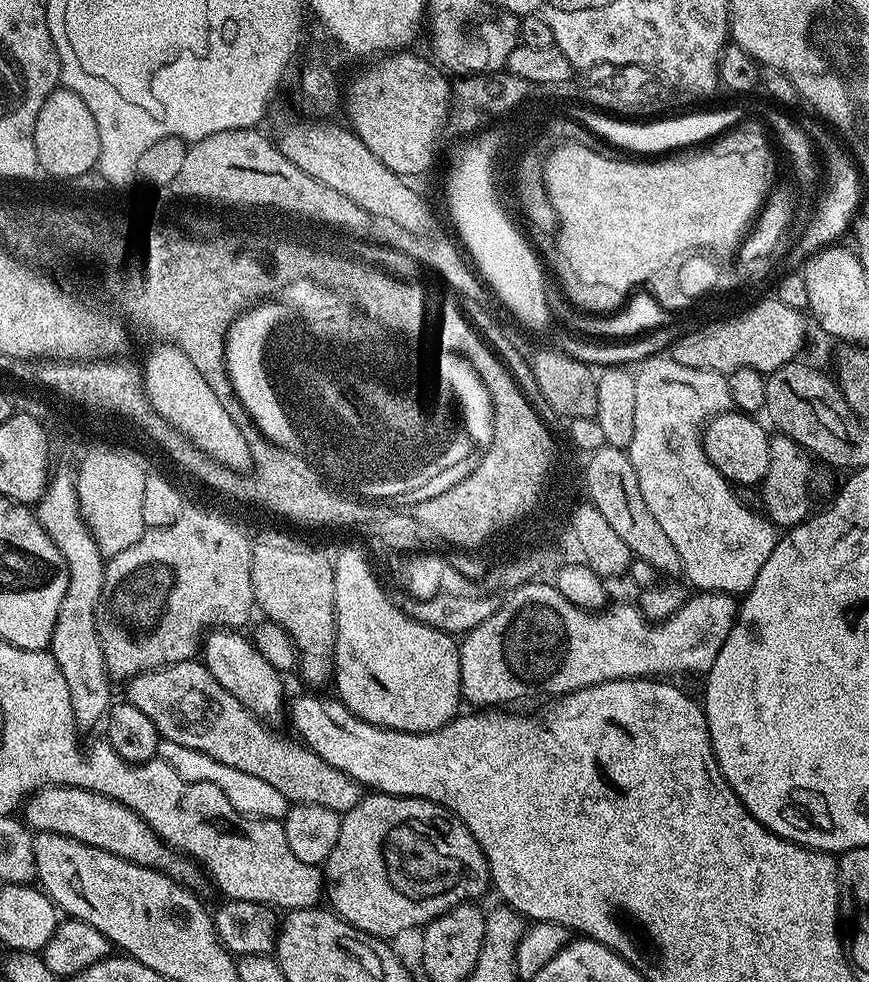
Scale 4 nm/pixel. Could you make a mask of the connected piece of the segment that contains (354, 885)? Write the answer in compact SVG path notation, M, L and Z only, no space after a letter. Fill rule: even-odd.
M365 795L349 812L343 813L338 830L338 842L334 842L334 850L330 850L322 871L326 881L326 900L329 900L328 904L334 909L335 914L350 926L354 926L368 935L381 938L391 938L390 936L396 936L399 932L406 931L407 928L418 927L417 929L419 929L421 926L426 926L431 920L437 920L439 916L446 914L452 908L457 908L459 904L475 901L477 899L475 896L482 895L490 888L488 863L468 827L460 821L456 813L451 812L444 805L435 804L432 800L420 800L416 796Z

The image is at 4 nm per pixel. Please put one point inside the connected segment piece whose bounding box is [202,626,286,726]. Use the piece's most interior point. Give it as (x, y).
(232, 658)

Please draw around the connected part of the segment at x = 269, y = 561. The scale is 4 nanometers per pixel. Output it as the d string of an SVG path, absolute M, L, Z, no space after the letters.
M283 531L268 532L265 536L255 537L252 540L252 581L254 582L254 594L259 611L264 611L263 615L269 620L273 620L278 626L282 626L287 630L289 636L296 641L296 650L298 653L298 673L302 679L308 683L308 686L316 686L312 684L329 683L330 677L334 672L334 657L336 655L336 611L334 610L334 564L331 559L328 560L316 548L311 548L308 542L300 540L294 542L292 538L288 538Z

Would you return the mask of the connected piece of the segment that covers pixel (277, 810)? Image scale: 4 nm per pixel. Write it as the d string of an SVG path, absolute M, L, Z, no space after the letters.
M160 738L156 741L156 756L174 766L174 770L178 770L183 780L189 780L192 784L210 782L218 786L218 790L222 790L226 798L230 798L232 805L245 816L261 820L280 820L288 812L290 801L282 794L278 794L278 790L274 790L270 782L262 782L262 778L256 778L254 774L244 774L242 770L226 766L198 750L190 750L190 746L178 746L178 742Z

